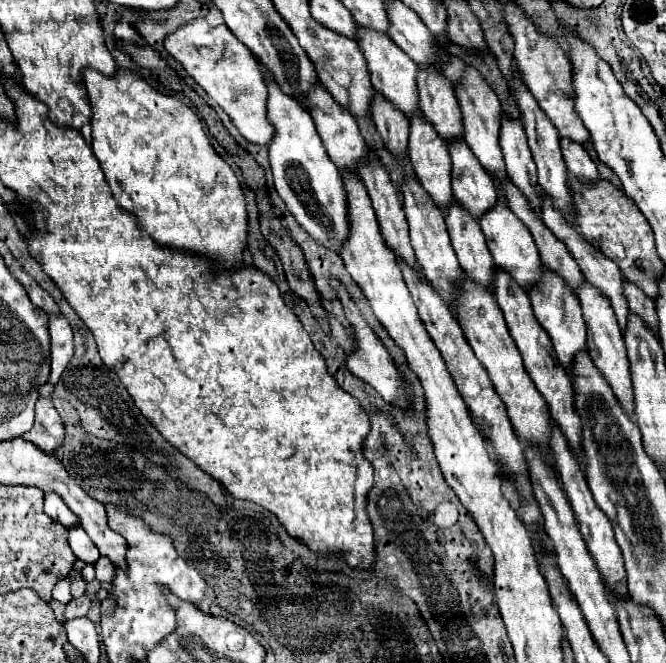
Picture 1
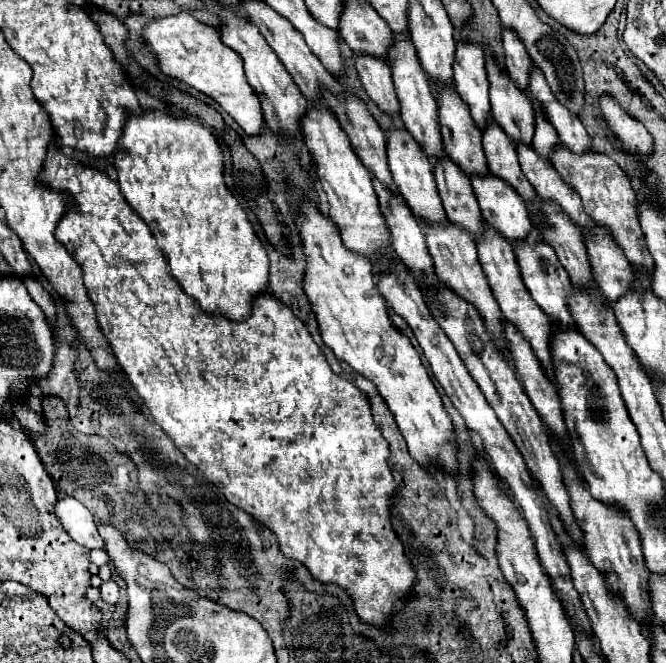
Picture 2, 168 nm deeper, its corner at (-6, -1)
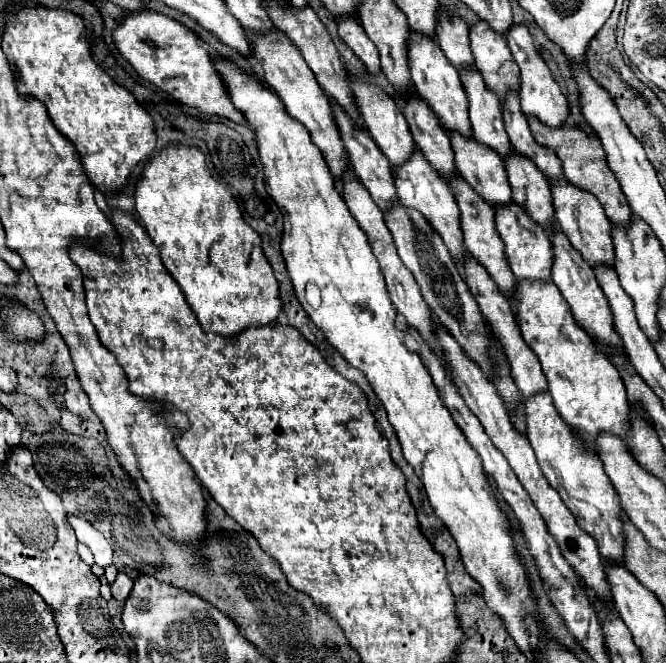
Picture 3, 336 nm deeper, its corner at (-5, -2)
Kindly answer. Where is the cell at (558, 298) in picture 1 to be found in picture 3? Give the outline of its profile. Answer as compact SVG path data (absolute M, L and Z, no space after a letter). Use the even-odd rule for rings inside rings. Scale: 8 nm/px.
M515 203L509 205L509 209L495 211L495 225L505 243L509 267L515 273L515 277L531 281L549 281L553 267L553 245L549 235L537 223L529 221L529 215L523 209L517 209Z

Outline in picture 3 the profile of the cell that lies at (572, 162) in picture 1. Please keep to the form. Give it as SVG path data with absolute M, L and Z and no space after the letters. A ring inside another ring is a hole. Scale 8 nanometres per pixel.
M513 25L513 29L509 29L509 35L505 35L505 39L509 39L509 49L515 57L515 63L519 65L521 71L521 109L525 115L533 115L537 117L543 125L549 125L553 129L561 129L565 125L569 125L569 107L567 107L567 99L561 93L559 85L555 83L555 79L551 77L549 67L545 65L545 61L539 57L539 53L535 51L531 33L527 31L525 25Z

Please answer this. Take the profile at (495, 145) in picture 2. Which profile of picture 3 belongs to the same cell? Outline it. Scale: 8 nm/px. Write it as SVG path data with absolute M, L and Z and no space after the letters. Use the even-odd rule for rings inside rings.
M479 71L461 73L461 81L469 99L469 119L473 127L473 139L491 147L503 161L511 155L509 137L503 125L503 109L499 99L485 87Z

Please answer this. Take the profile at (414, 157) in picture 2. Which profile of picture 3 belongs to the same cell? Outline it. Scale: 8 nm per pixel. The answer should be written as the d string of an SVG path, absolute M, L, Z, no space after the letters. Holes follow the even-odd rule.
M351 79L351 89L353 89L355 101L357 101L357 107L361 111L361 117L363 117L363 123L365 123L367 131L371 133L371 137L375 139L375 143L379 145L383 155L389 159L391 167L399 167L399 165L407 163L415 153L415 143L413 143L413 135L409 131L409 125L405 121L403 111L397 105L397 101L391 99L389 95L385 95L379 87L367 85L363 81L353 81Z

